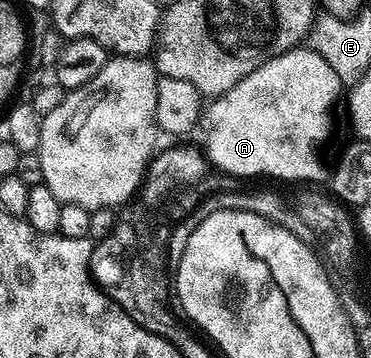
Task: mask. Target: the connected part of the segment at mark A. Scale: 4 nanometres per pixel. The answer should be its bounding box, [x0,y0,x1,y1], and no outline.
[203,45,343,179]

